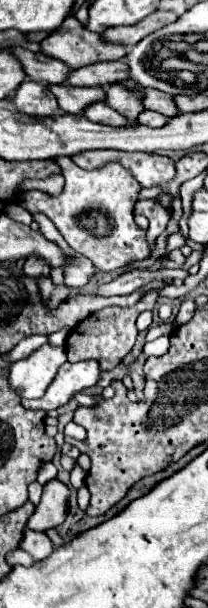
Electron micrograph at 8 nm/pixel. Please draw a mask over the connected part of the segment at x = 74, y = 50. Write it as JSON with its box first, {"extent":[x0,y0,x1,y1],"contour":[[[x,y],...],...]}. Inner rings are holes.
{"extent":[42,17,128,69],"contour":[[[68,17],[52,35],[42,41],[42,51],[80,69],[100,61],[118,61],[126,57],[128,47],[104,41],[98,33],[84,31],[76,17]]]}

